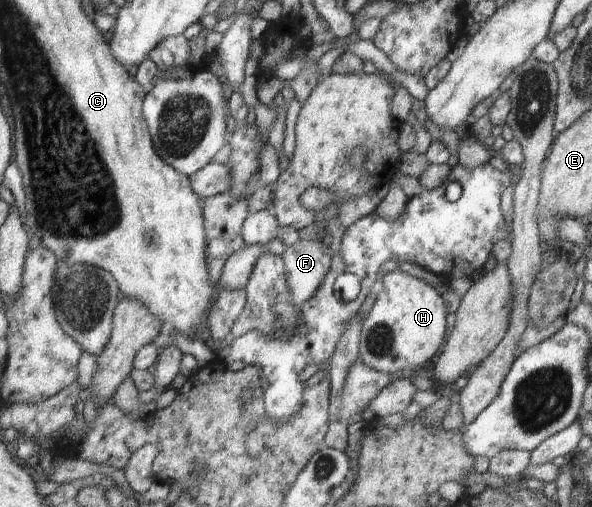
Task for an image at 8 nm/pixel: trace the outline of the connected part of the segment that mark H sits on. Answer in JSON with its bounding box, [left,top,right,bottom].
[360,269,451,374]

